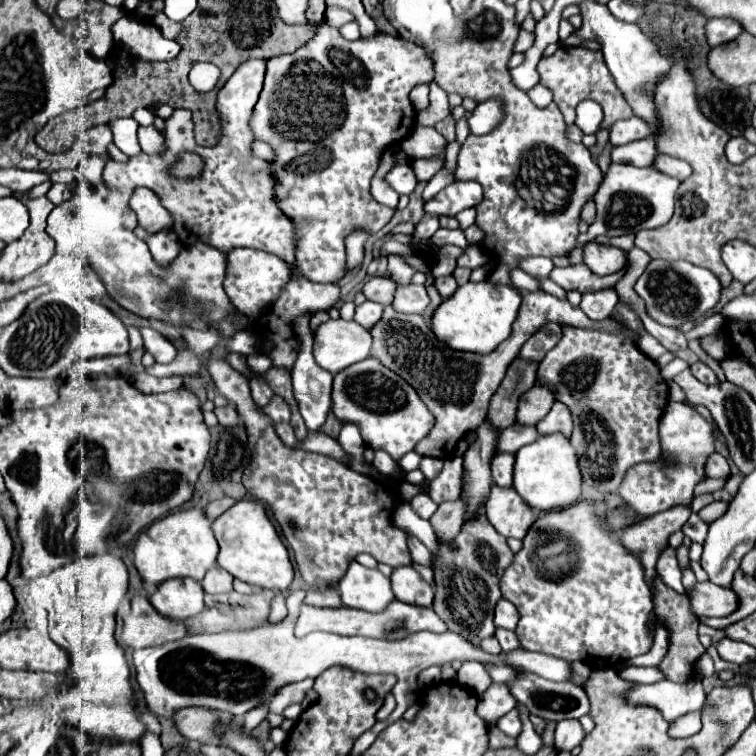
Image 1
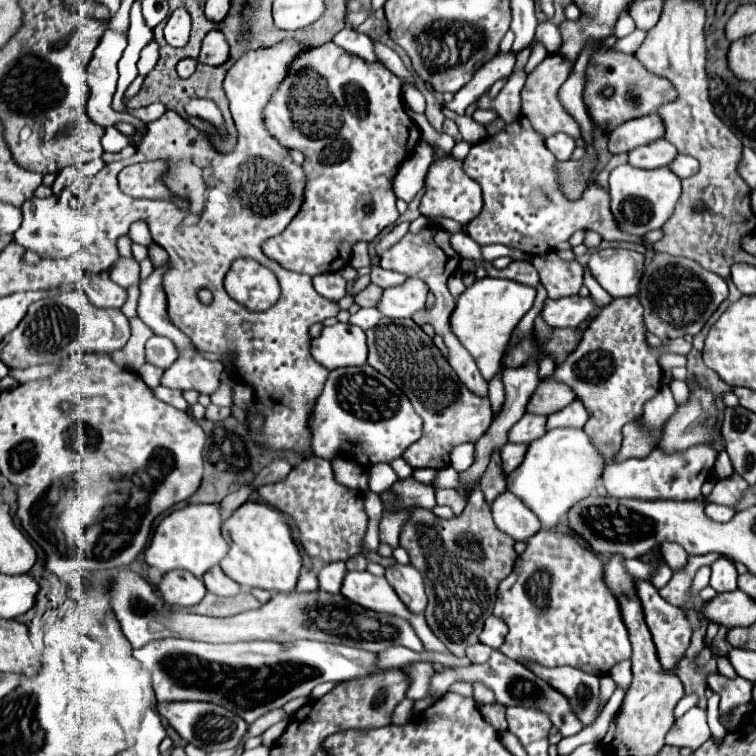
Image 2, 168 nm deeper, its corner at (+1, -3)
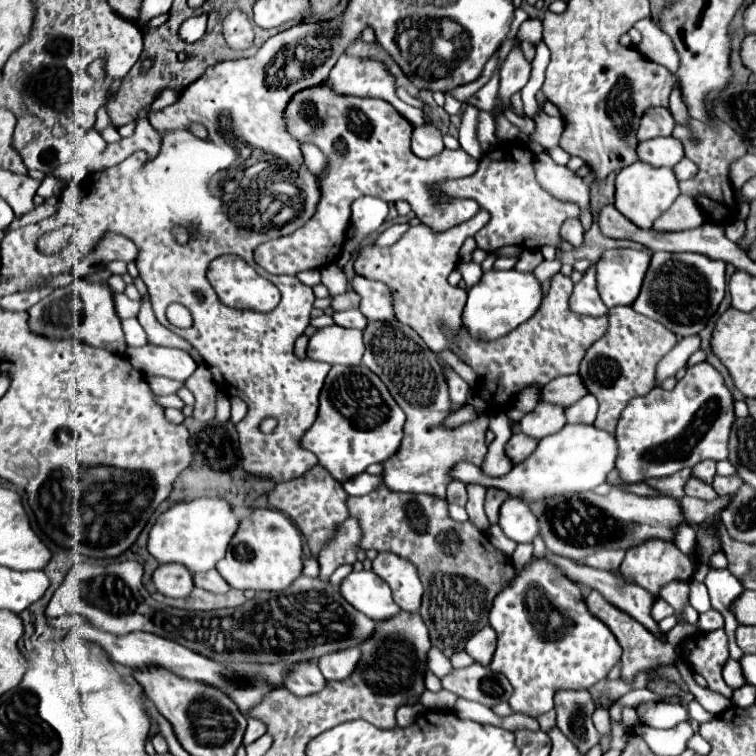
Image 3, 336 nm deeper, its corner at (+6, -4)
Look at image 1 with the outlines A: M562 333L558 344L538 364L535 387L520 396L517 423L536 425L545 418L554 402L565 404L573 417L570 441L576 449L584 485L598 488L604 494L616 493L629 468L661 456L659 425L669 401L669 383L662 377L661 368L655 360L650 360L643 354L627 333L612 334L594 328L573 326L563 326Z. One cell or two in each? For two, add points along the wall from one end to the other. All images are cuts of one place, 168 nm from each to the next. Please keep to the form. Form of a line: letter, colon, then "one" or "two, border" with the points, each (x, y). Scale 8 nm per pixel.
A: two, border (535, 385), (545, 385), (548, 387), (557, 400)

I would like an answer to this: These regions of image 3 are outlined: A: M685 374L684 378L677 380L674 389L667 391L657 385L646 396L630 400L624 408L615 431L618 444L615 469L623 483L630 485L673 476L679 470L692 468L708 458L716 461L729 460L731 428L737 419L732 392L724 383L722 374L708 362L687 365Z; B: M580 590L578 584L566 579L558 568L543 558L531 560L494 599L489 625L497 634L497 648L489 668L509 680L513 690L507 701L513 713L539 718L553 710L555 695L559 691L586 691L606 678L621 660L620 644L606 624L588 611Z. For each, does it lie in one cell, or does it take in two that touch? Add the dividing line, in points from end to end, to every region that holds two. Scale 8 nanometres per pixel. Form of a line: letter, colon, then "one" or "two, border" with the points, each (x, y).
A: one
B: one

